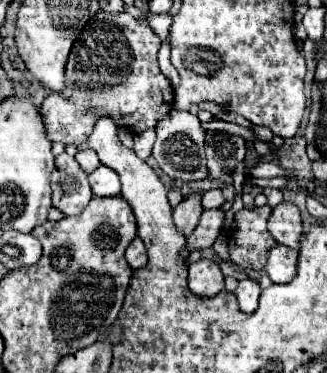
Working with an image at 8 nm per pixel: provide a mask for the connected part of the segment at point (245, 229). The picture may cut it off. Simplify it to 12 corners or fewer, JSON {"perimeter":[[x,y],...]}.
{"perimeter":[[243,208],[229,237],[235,265],[263,269],[272,208]]}

